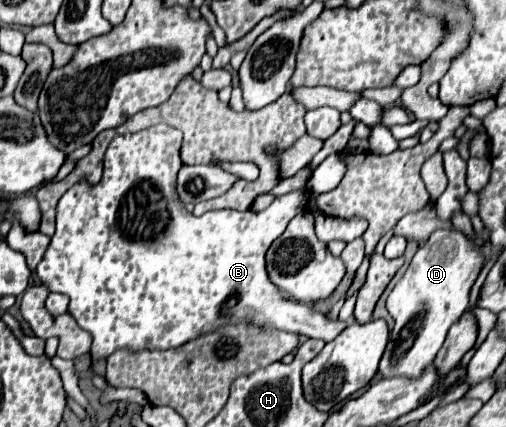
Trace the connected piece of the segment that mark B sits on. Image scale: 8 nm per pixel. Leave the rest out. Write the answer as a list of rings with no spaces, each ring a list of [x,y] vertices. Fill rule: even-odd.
[[[156,124],[152,128],[140,130],[136,134],[124,134],[124,136],[116,136],[104,156],[104,176],[98,184],[88,184],[86,180],[76,182],[70,190],[66,190],[66,194],[58,200],[56,206],[56,234],[52,236],[52,242],[42,258],[42,262],[36,266],[36,274],[40,278],[42,284],[48,286],[48,290],[52,292],[62,292],[70,298],[68,304],[68,312],[76,318],[76,322],[80,324],[80,328],[84,328],[86,332],[92,334],[92,348],[90,348],[90,356],[94,362],[98,360],[106,360],[112,352],[126,348],[132,352],[140,352],[140,350],[168,350],[168,348],[178,348],[198,336],[204,336],[208,332],[214,332],[220,326],[226,324],[252,324],[258,328],[276,328],[276,330],[286,330],[286,332],[300,332],[306,334],[310,338],[320,338],[324,342],[330,342],[332,336],[336,336],[338,332],[342,332],[344,324],[348,322],[340,322],[334,320],[330,322],[326,318],[326,314],[314,312],[312,306],[294,302],[290,298],[286,298],[270,280],[266,274],[266,262],[264,262],[264,254],[268,250],[268,246],[280,236],[280,232],[284,232],[284,228],[288,226],[288,220],[292,220],[296,214],[300,214],[306,204],[308,204],[308,190],[300,190],[300,192],[290,192],[286,196],[276,198],[276,204],[270,204],[264,212],[238,212],[238,210],[210,210],[202,216],[192,216],[184,204],[180,202],[178,194],[176,194],[176,174],[182,168],[182,160],[180,160],[180,144],[182,144],[182,132],[168,126],[168,124]]]

